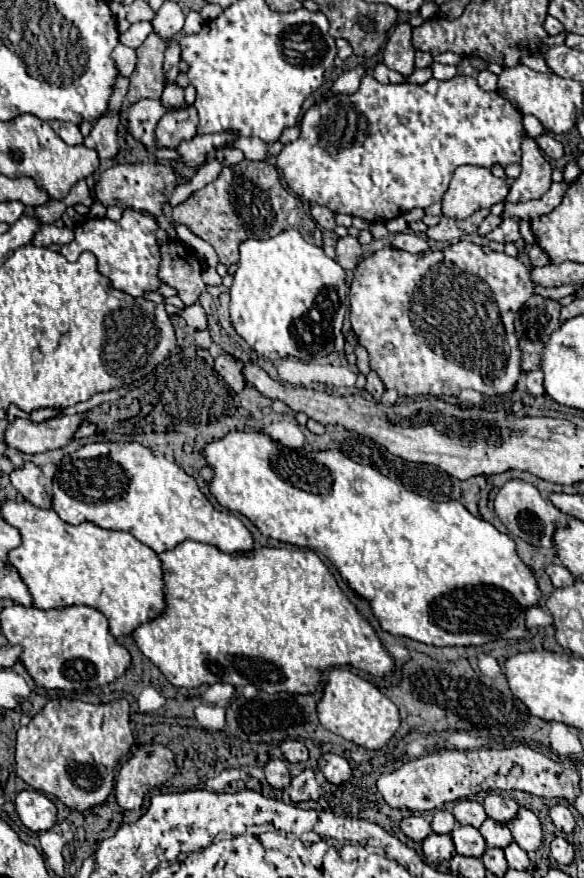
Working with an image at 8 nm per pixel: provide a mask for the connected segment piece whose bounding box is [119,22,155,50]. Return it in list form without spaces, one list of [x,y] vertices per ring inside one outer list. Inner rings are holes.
[[[135,22],[135,24],[129,26],[127,32],[123,32],[119,36],[119,42],[133,48],[133,50],[137,50],[145,42],[145,38],[149,34],[155,34],[155,30],[153,30],[153,26],[149,22]]]

